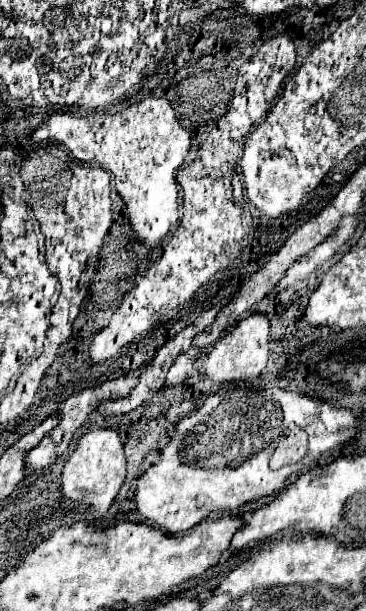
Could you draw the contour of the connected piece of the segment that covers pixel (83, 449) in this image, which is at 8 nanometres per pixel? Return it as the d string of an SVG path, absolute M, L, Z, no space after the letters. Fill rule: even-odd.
M94 427L80 439L78 447L70 453L62 469L62 493L70 501L86 501L96 513L104 515L116 499L124 479L126 459L118 433L114 429Z

